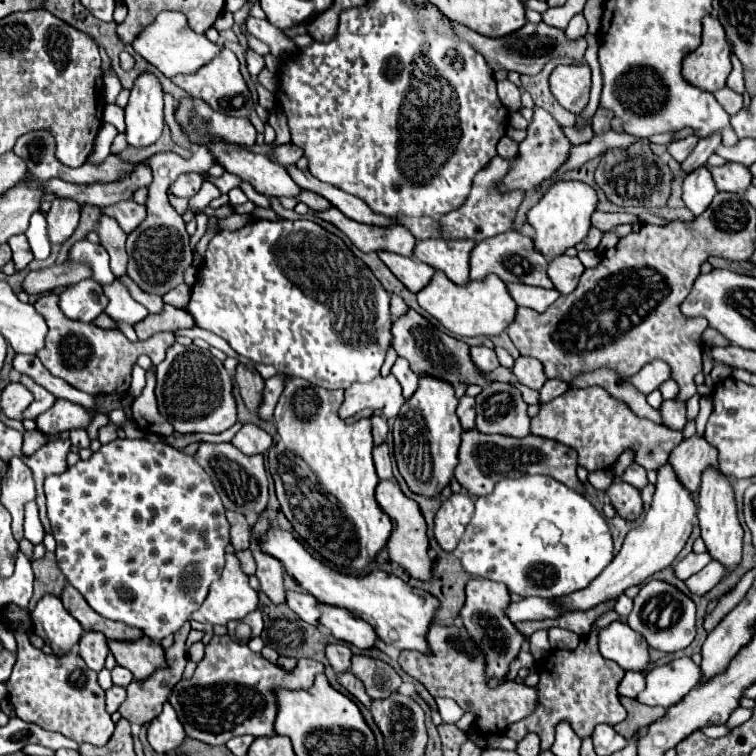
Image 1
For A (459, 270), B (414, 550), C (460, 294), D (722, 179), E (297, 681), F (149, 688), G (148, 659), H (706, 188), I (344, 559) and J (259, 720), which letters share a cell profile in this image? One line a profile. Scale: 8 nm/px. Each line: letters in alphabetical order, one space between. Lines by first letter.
A
B
C
D
E J
F
G
H
I

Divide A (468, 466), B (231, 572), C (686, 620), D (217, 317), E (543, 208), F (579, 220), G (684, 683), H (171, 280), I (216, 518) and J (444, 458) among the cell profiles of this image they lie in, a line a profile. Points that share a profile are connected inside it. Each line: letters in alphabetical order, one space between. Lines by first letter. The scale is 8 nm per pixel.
A
B
C
D
E F
G
H
I
J

